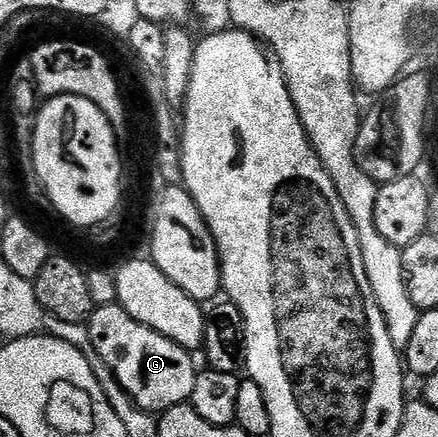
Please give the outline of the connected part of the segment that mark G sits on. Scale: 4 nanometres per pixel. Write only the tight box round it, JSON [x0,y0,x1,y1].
[87,304,199,414]

